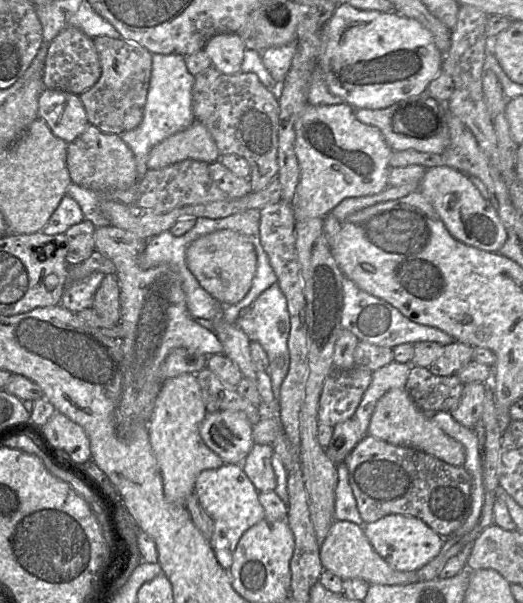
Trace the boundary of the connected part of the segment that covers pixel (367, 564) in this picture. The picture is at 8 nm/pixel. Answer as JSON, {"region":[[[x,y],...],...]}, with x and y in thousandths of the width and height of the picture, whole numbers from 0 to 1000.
{"region":[[[641,862],[614,900],[612,925],[621,945],[654,962],[688,959],[706,968],[776,970],[801,965],[797,949],[761,947],[748,940],[711,907],[690,872],[671,864]]]}

